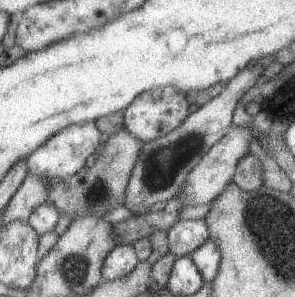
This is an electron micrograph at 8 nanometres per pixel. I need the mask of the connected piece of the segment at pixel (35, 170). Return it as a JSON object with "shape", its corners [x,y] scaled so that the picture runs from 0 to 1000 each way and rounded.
{"shape":[[[319,411],[241,418],[227,431],[207,431],[173,465],[159,465],[159,478],[125,492],[105,525],[92,525],[88,576],[166,613],[241,596],[288,559],[295,529],[329,498],[339,458]]]}

